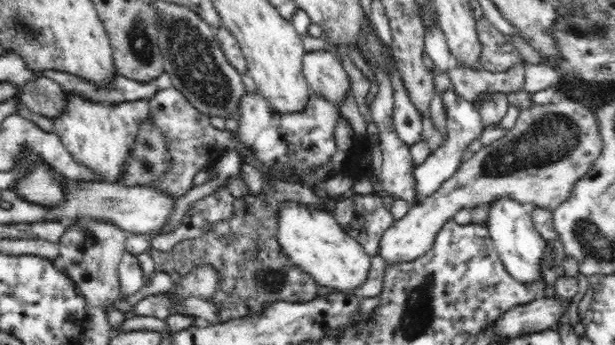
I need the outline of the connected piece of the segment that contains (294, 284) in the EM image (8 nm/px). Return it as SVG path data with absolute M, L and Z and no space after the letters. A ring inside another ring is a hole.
M269 176L269 180L262 184L261 193L253 195L249 192L236 199L232 204L234 213L230 219L214 222L203 236L178 242L169 252L161 252L153 247L146 250L154 260L155 272L169 274L177 284L197 268L213 267L221 277L221 284L210 302L219 307L217 316L221 323L265 312L269 304L279 300L304 302L319 298L319 286L313 276L292 262L276 238L278 214L271 198L285 196L285 192L287 202L299 201L313 209L329 211L324 196L311 186L300 181L295 184L295 180L294 184L289 184L289 179Z

